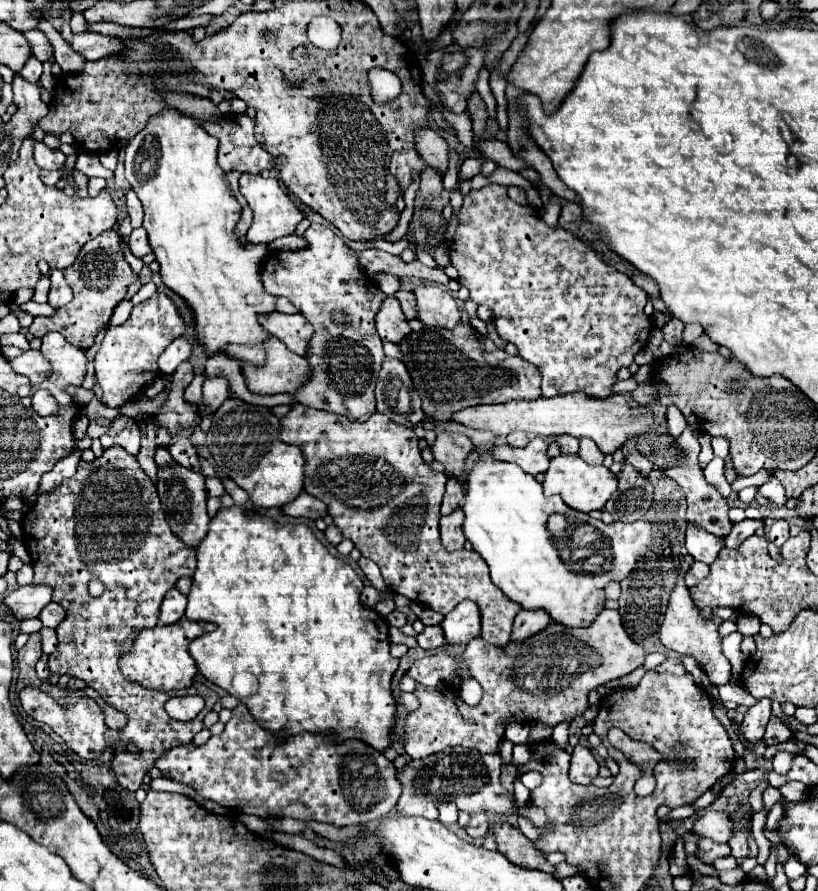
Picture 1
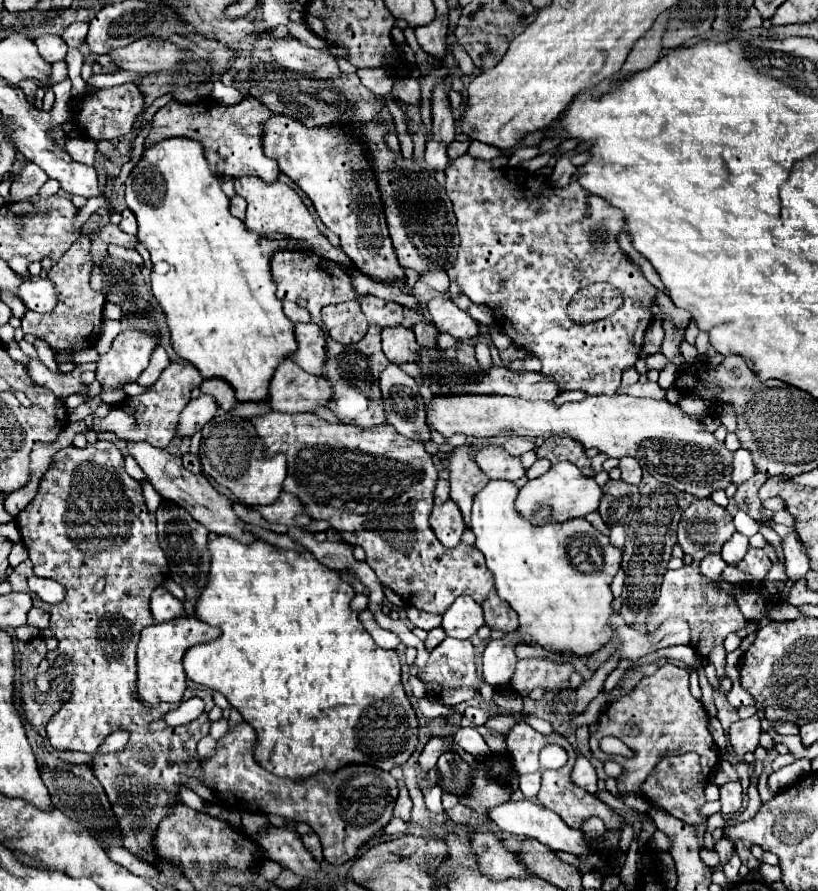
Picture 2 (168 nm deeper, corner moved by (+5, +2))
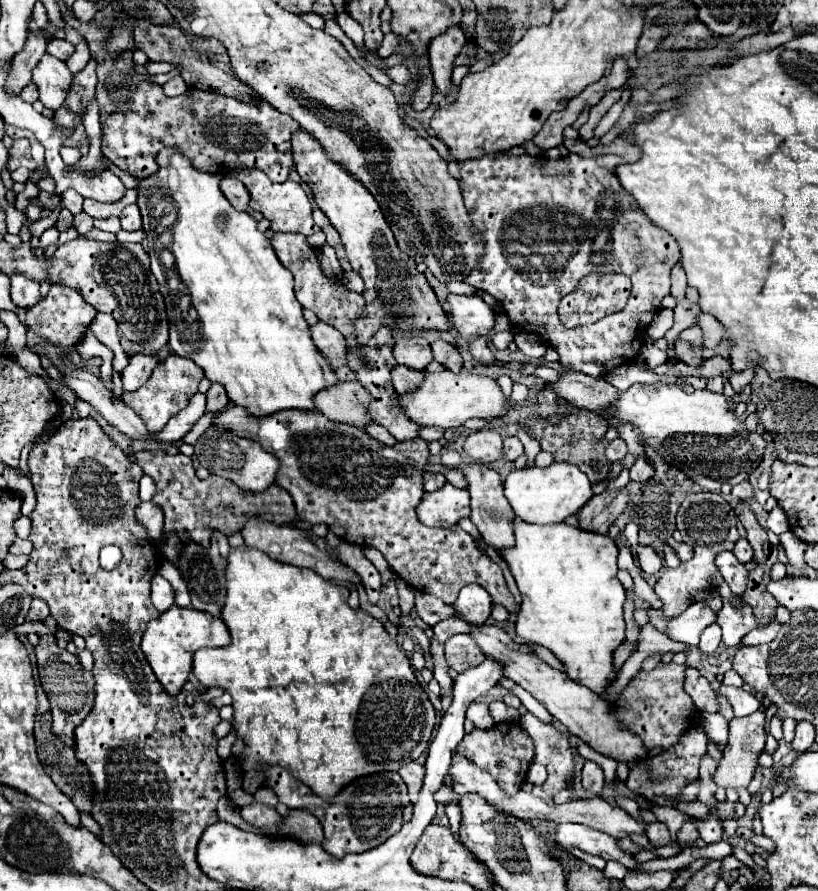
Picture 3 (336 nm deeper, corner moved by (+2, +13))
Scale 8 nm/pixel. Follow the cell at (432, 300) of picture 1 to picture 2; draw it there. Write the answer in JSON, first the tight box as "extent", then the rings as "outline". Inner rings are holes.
{"extent":[427,297,479,339],"outline":[[[435,297],[427,303],[427,311],[441,333],[449,333],[455,339],[475,337],[479,333],[477,321],[471,319],[465,311],[461,311],[449,297]]]}

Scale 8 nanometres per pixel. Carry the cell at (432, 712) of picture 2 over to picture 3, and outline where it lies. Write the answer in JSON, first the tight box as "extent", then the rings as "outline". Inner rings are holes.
{"extent":[466,702,494,728],"outline":[[[474,702],[474,704],[468,708],[466,716],[468,716],[478,728],[492,728],[492,726],[494,726],[492,716],[488,716],[488,704],[484,704],[484,702]]]}

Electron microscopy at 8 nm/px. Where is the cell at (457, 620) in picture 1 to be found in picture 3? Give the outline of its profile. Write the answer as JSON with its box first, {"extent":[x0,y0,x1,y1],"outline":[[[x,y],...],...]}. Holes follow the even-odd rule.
{"extent":[454,584,492,624],"outline":[[[468,584],[462,588],[458,600],[454,602],[454,608],[462,620],[470,624],[484,624],[492,610],[492,598],[482,586]]]}

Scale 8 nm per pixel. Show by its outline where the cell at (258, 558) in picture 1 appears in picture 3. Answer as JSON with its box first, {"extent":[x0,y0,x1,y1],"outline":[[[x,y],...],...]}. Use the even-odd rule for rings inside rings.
{"extent":[194,548,436,802],"outline":[[[232,548],[228,556],[228,568],[226,568],[226,606],[222,610],[222,620],[228,626],[232,634],[232,644],[226,648],[204,648],[194,654],[194,676],[204,688],[222,688],[232,696],[232,708],[234,708],[234,718],[232,718],[232,728],[236,730],[236,736],[244,742],[244,750],[240,752],[240,766],[244,770],[244,790],[246,792],[256,792],[264,784],[264,774],[262,766],[282,766],[286,768],[294,778],[304,782],[316,796],[320,796],[326,802],[332,802],[336,792],[340,788],[348,786],[354,778],[360,776],[370,776],[378,772],[390,772],[398,770],[404,764],[416,760],[426,748],[432,738],[434,722],[436,722],[436,710],[430,704],[426,692],[418,684],[410,660],[406,658],[404,650],[388,636],[384,630],[382,622],[372,618],[370,614],[362,610],[352,610],[348,606],[348,588],[338,586],[330,580],[324,580],[318,576],[314,570],[308,568],[298,568],[282,562],[274,562],[268,558],[264,552],[254,550],[254,548]]]}

